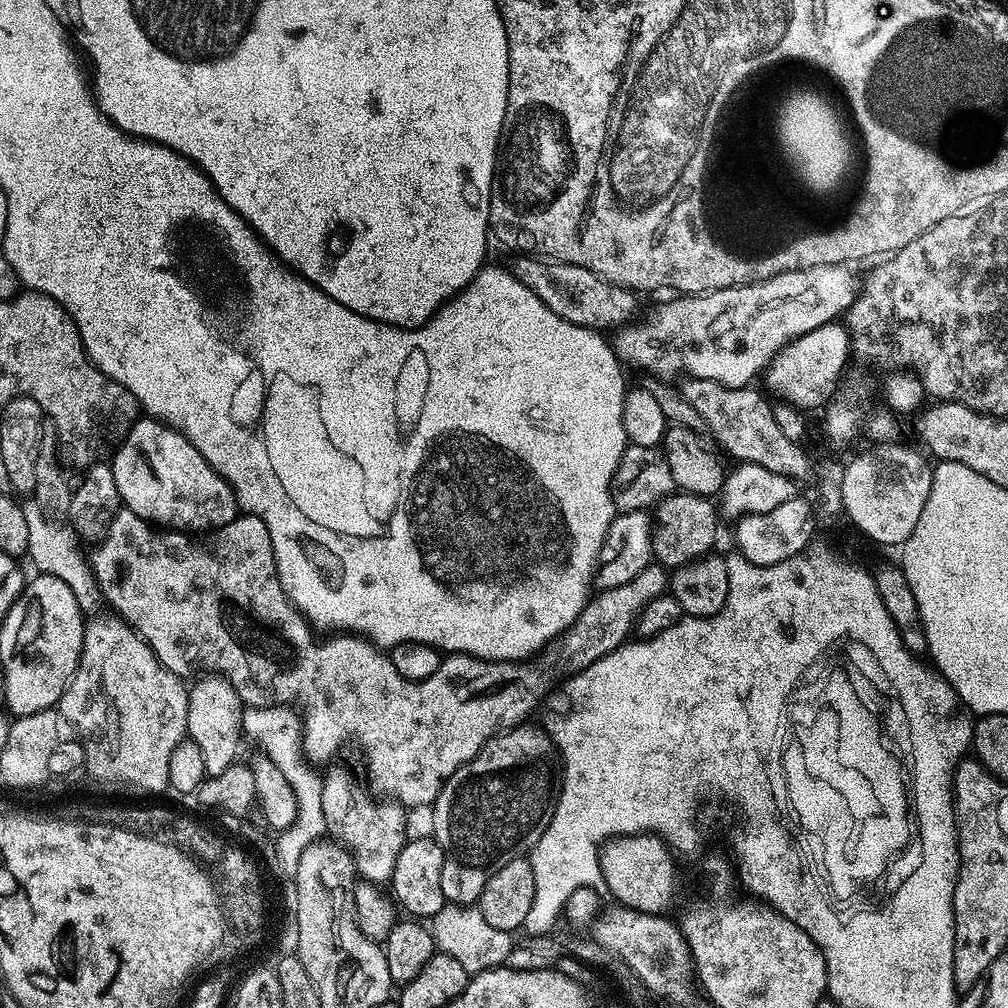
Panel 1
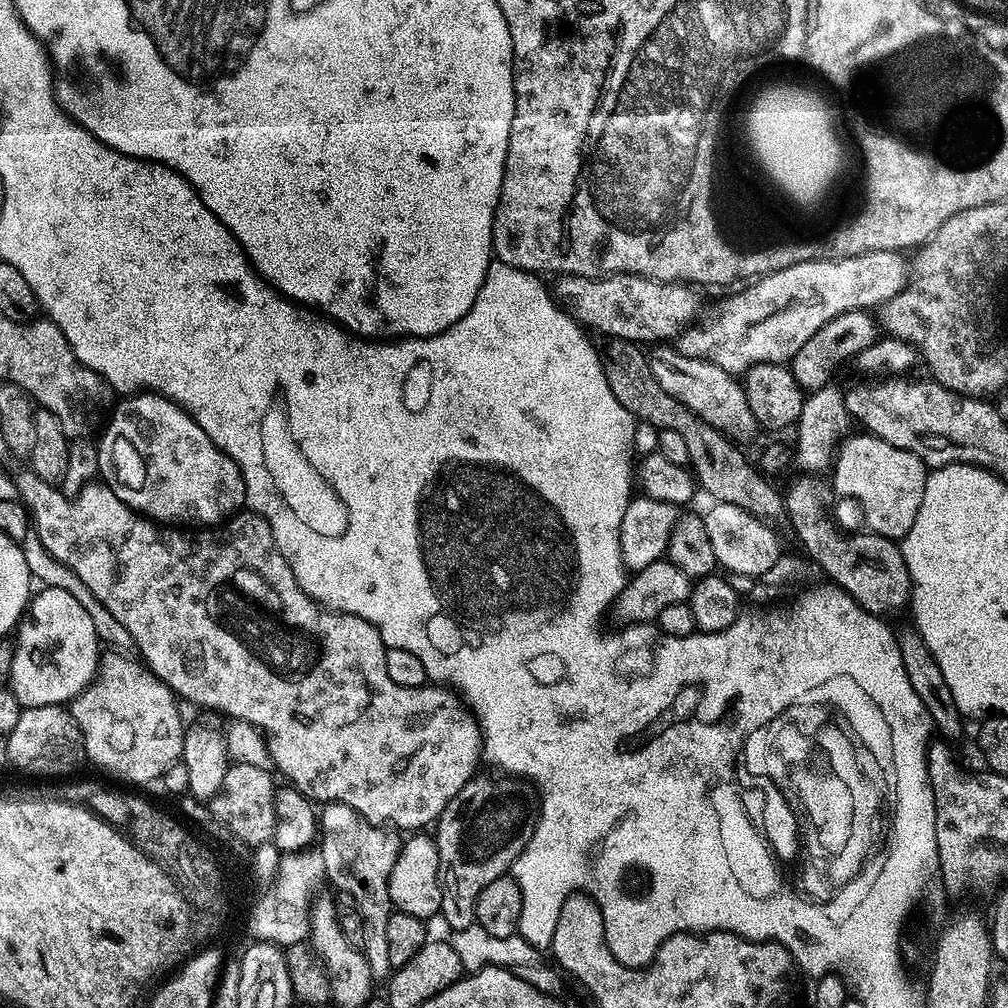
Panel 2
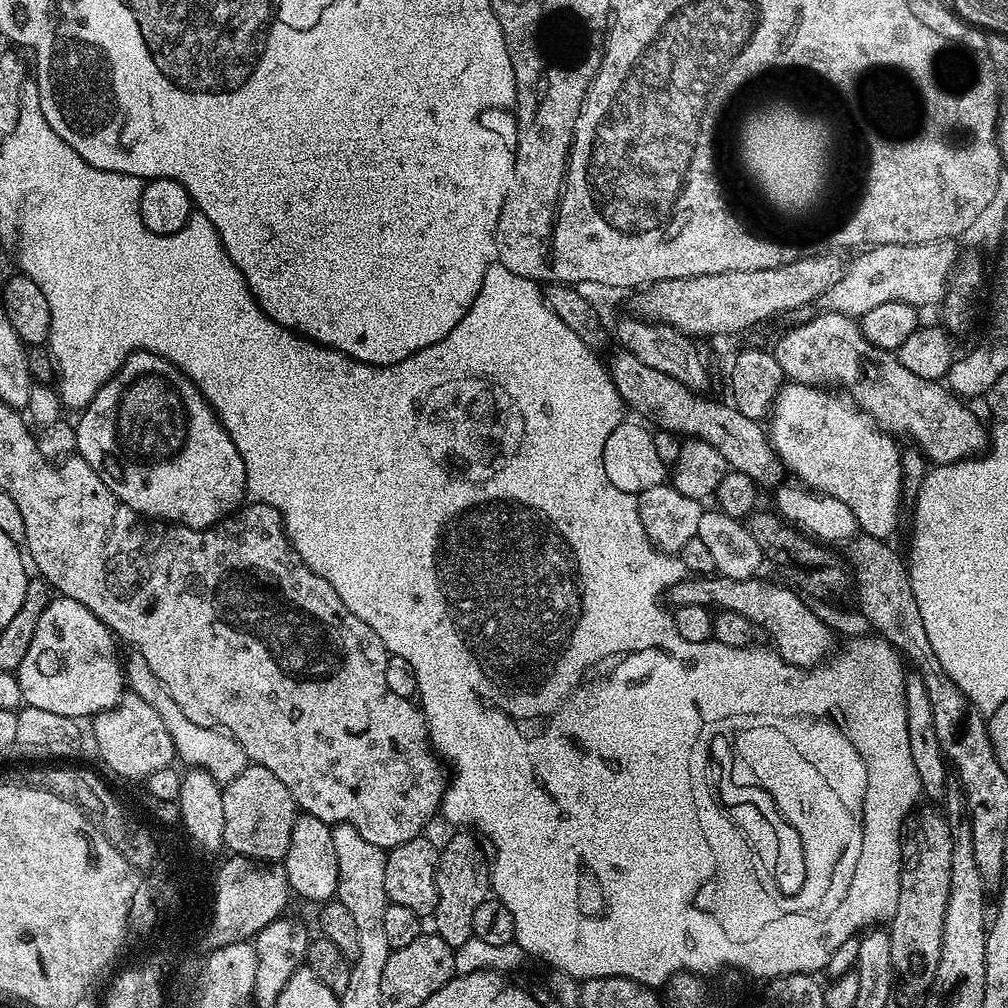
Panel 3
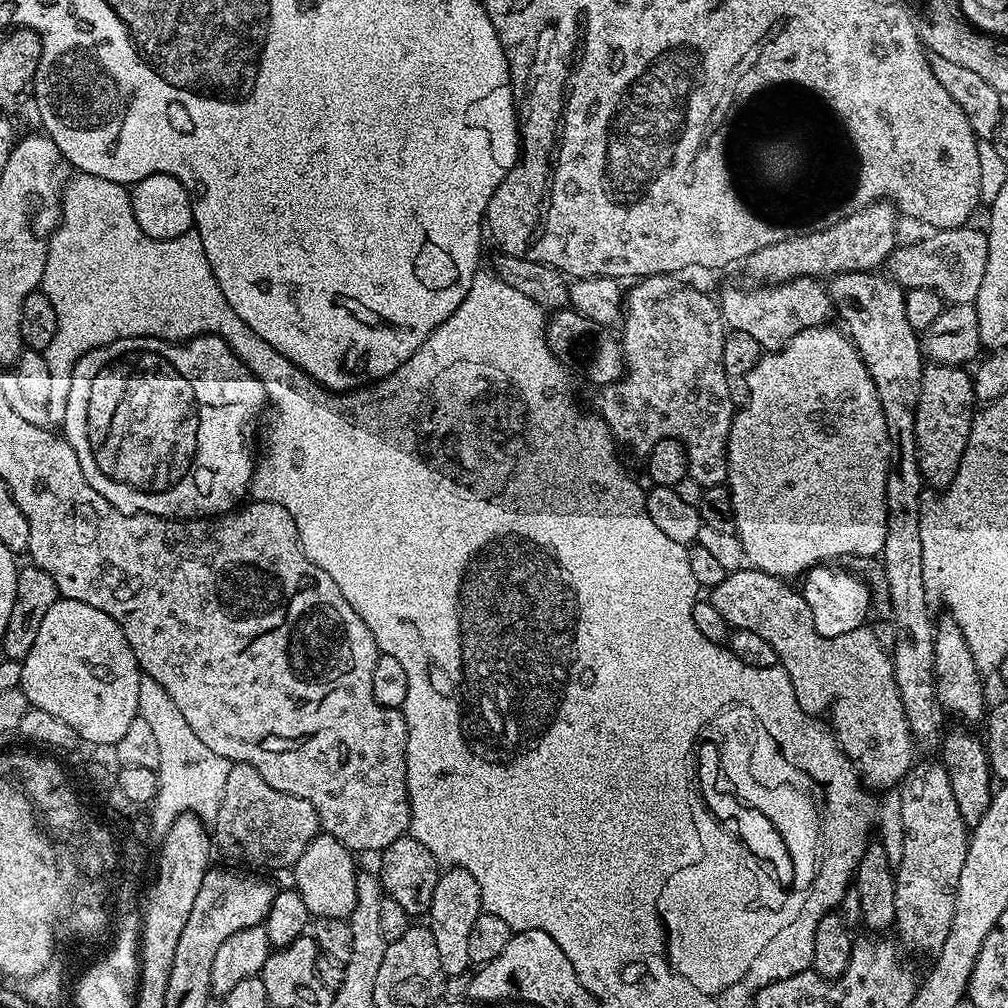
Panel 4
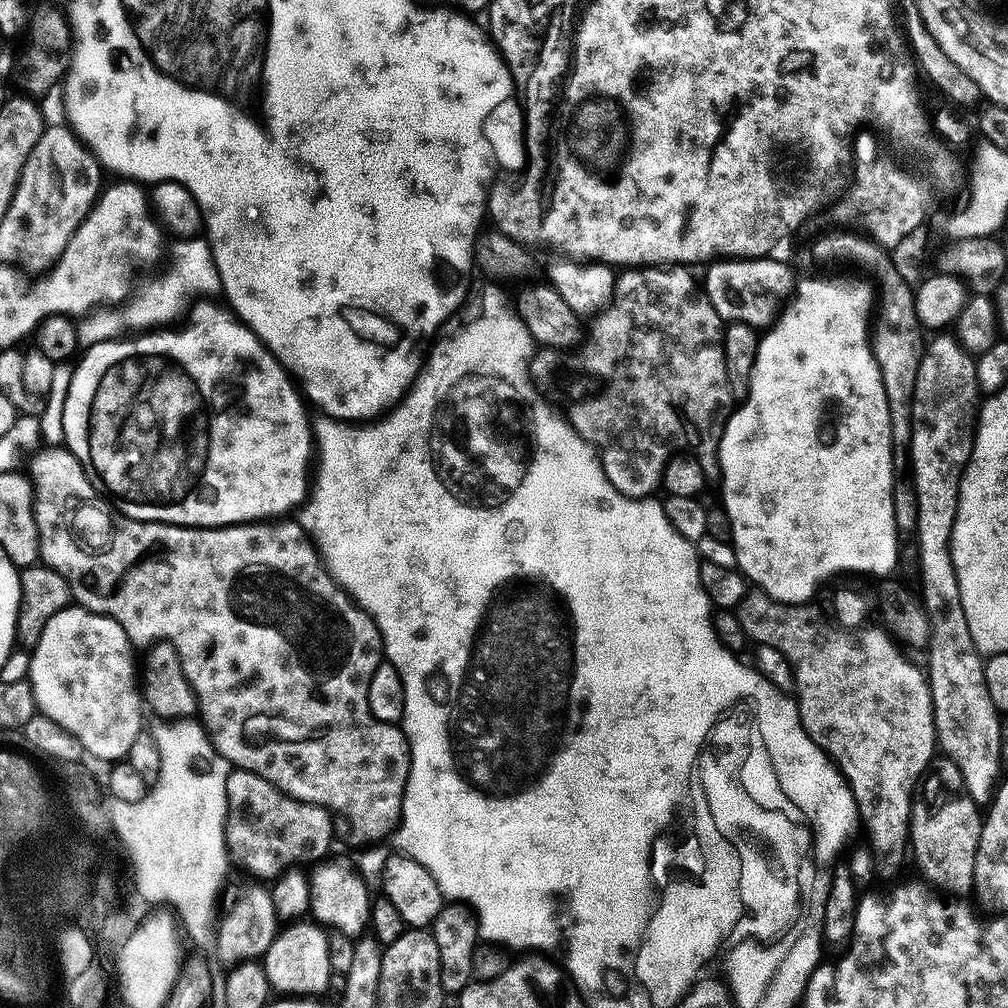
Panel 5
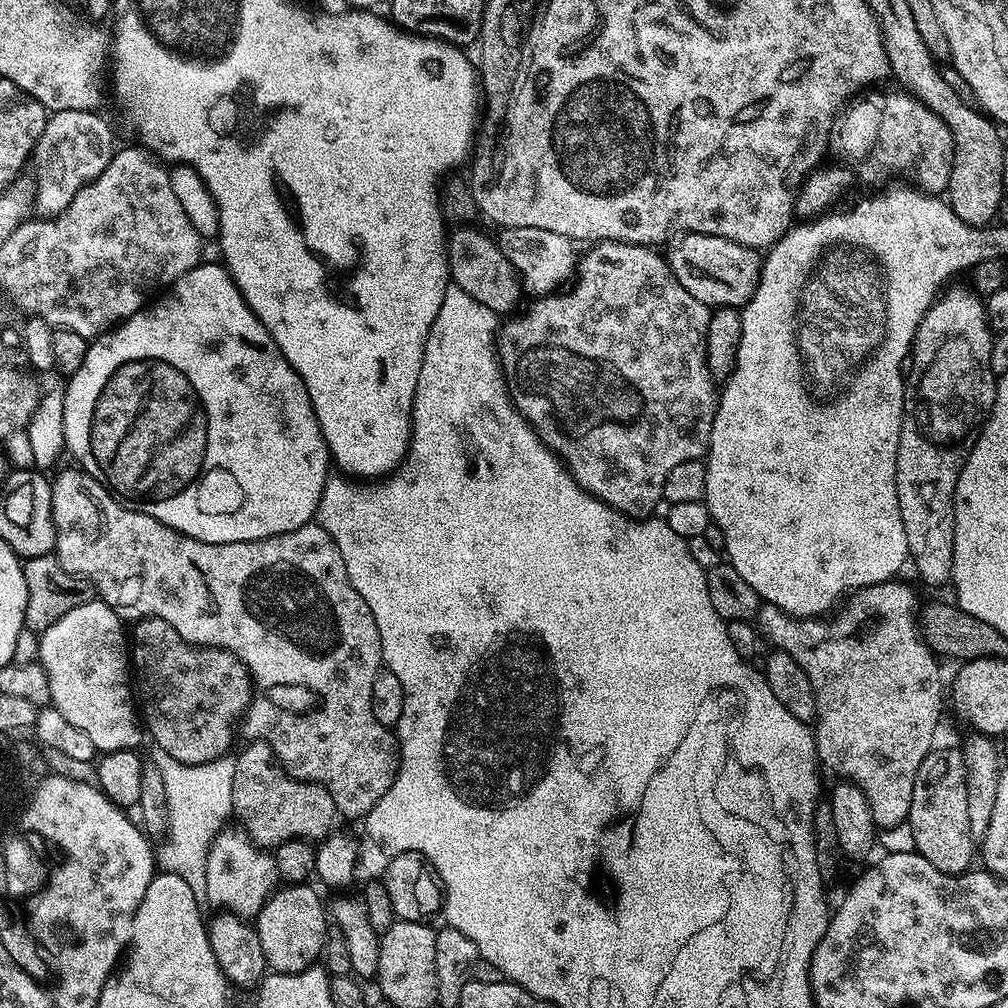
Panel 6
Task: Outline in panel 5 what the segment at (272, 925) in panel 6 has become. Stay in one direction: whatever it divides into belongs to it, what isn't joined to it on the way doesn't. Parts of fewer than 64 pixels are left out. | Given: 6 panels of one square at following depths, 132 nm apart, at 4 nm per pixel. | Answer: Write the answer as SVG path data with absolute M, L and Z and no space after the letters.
M304 918L285 923L264 951L262 963L269 985L275 991L277 988L280 994L293 994L298 998L316 998L319 992L327 993L333 972L330 966L328 932L321 925Z

